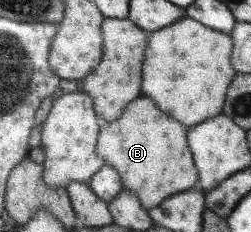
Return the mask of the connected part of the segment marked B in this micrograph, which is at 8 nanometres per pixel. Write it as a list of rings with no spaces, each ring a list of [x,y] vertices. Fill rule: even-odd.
[[[137,99],[127,107],[116,121],[100,128],[95,152],[118,171],[123,190],[136,194],[140,204],[150,210],[167,196],[195,187],[197,173],[187,149],[187,129],[181,123],[161,113],[151,99]]]

